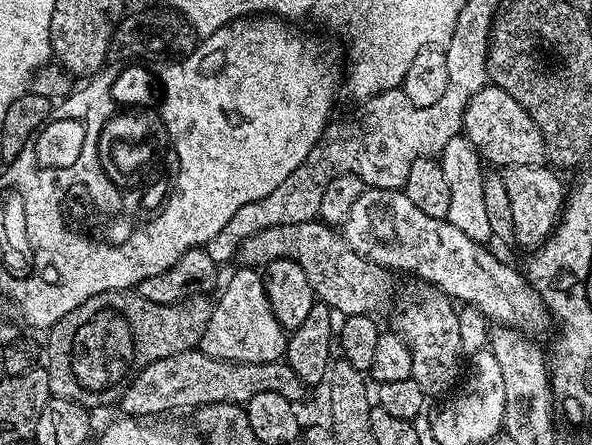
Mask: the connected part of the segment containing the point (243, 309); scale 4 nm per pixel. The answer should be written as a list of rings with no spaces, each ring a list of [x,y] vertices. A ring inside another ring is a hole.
[[[238,268],[231,276],[218,306],[216,302],[213,307],[210,323],[200,343],[201,349],[226,362],[264,364],[279,361],[285,355],[287,341],[287,331],[279,324],[268,300],[263,275],[254,268]]]

